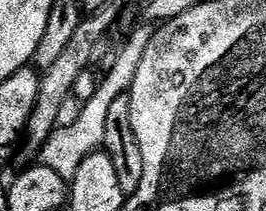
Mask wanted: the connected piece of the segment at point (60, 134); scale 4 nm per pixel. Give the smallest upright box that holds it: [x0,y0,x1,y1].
[39,22,156,172]

